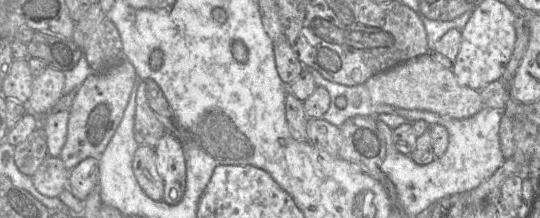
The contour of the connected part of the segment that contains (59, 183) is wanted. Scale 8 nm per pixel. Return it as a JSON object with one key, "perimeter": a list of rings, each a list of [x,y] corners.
{"perimeter":[[[47,156],[31,179],[42,195],[54,198],[68,189],[69,171],[59,156]]]}

